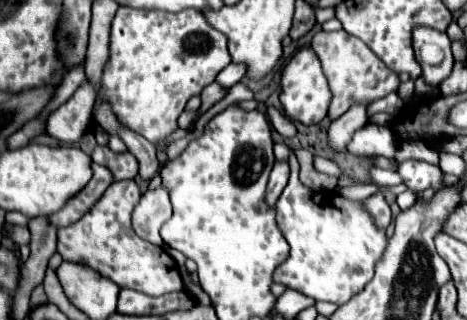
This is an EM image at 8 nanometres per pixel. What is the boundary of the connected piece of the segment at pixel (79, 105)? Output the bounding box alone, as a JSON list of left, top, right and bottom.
[45,80,95,144]

